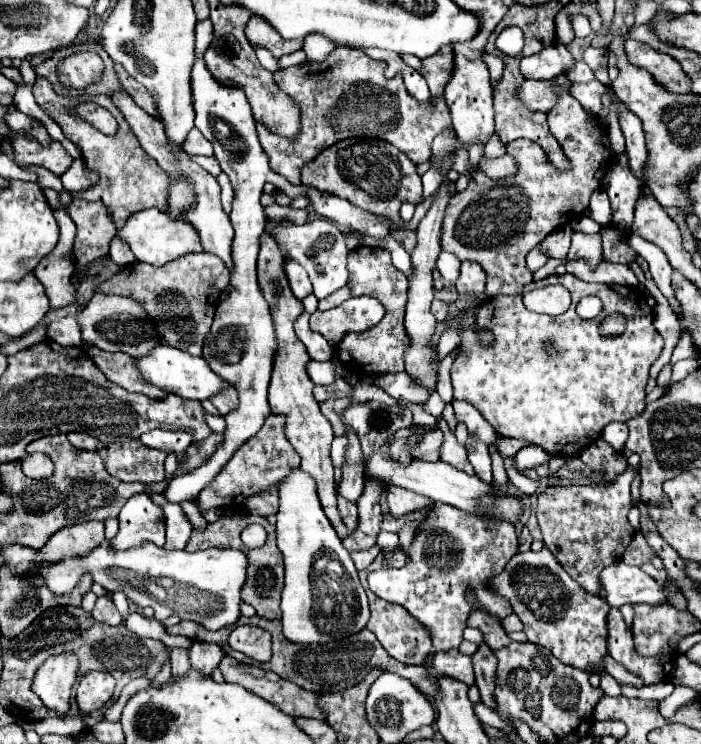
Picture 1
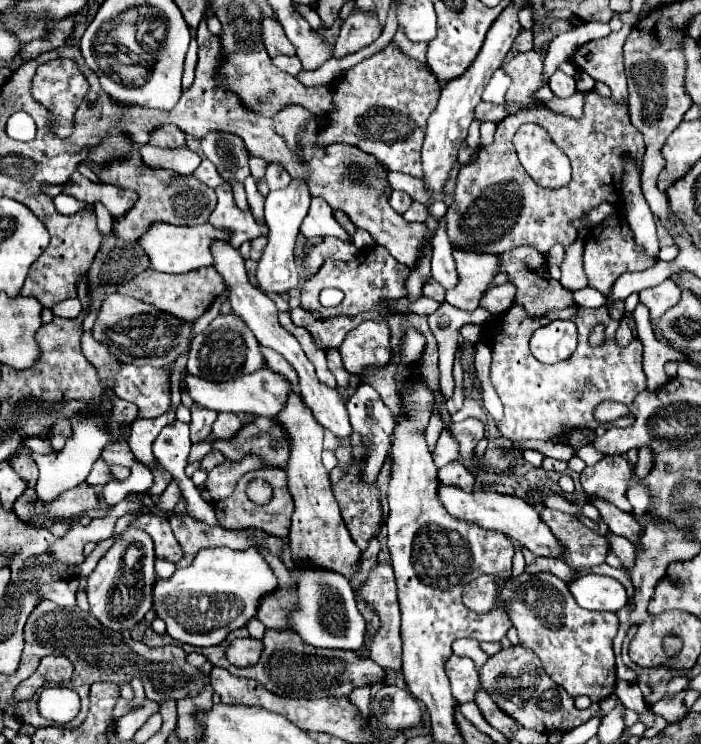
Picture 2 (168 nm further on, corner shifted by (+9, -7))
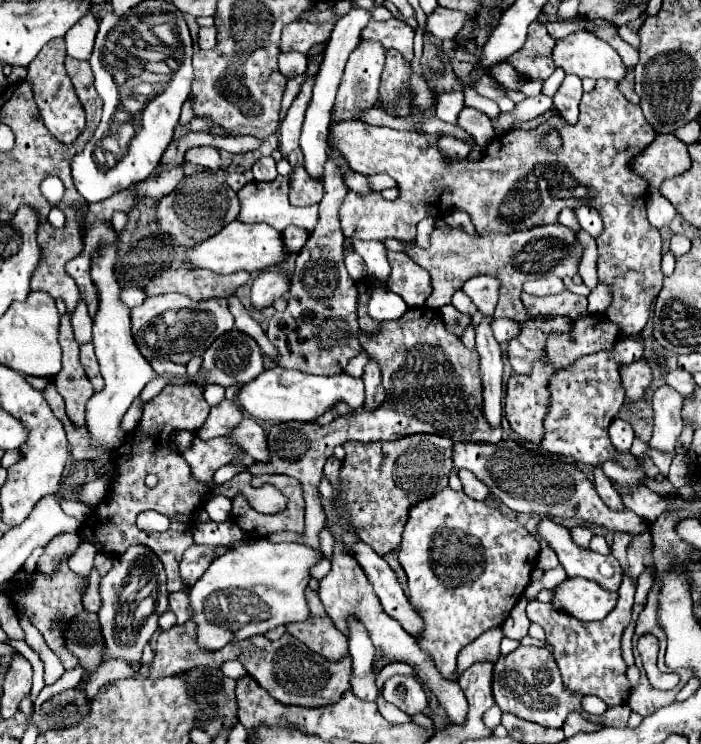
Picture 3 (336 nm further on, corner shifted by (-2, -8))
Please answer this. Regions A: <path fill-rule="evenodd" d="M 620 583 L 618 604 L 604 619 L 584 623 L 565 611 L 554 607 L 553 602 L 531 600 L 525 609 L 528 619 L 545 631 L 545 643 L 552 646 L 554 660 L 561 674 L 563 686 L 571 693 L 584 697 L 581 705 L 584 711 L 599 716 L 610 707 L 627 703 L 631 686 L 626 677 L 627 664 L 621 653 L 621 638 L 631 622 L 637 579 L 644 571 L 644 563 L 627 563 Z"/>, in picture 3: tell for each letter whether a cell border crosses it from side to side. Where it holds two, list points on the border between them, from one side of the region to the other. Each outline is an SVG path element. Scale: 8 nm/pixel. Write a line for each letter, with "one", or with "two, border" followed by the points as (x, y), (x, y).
A: two, border (584, 696), (586, 694), (595, 695), (608, 708)

